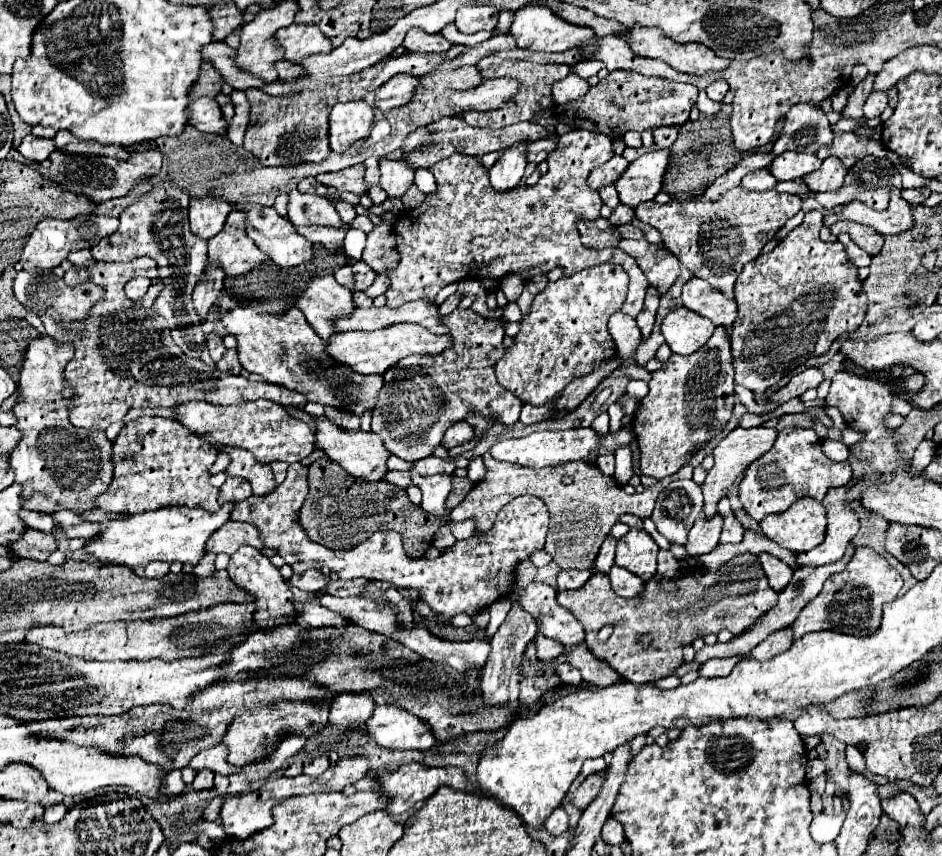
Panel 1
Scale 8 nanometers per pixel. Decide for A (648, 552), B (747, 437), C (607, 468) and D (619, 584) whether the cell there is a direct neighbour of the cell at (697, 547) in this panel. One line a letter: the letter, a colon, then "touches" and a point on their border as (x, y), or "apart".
A: apart
B: touches (706, 516)
C: apart
D: apart

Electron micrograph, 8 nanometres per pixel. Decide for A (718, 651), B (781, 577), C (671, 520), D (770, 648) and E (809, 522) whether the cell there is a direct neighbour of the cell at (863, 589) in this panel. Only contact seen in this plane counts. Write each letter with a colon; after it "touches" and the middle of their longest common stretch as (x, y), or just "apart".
A: touches (821, 587)
B: apart
C: apart
D: touches (790, 633)
E: apart

